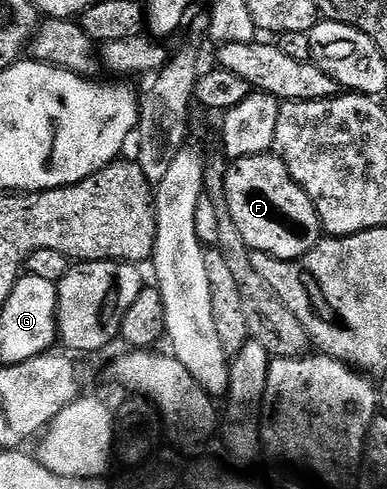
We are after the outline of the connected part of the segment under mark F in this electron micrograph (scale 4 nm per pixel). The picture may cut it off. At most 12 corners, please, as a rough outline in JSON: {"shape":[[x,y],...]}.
{"shape":[[277,156],[226,170],[243,242],[298,260],[323,239],[314,204]]}

